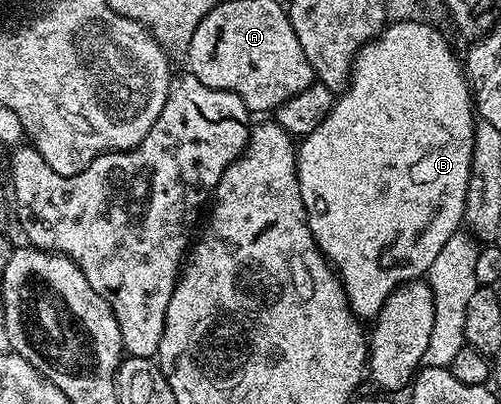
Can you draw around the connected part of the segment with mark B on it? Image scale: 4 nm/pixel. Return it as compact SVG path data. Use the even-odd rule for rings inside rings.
M423 19L407 20L407 21L391 21L384 28L383 32L375 38L374 41L368 41L363 46L363 50L355 57L355 66L351 68L351 79L347 83L347 88L342 90L335 98L335 104L331 106L329 115L313 130L308 137L302 138L297 145L297 156L295 166L297 167L297 179L299 180L299 194L303 200L303 210L307 212L307 226L313 235L313 239L317 243L317 247L322 251L324 258L339 274L339 280L343 283L343 290L347 292L347 302L351 304L351 310L354 311L356 317L360 319L374 319L379 316L383 305L387 301L388 295L395 289L400 289L406 281L420 280L428 271L429 267L433 267L433 259L437 259L441 247L445 247L445 243L449 243L449 235L460 232L463 225L463 212L465 211L465 199L467 198L467 188L469 187L469 179L471 178L471 164L473 163L473 151L475 150L475 122L477 120L477 110L473 104L473 90L468 82L464 66L455 58L455 53L451 50L451 45L434 29L431 25L426 25ZM443 201L443 230L441 233L423 233L431 225L431 220L435 217L435 208Z

